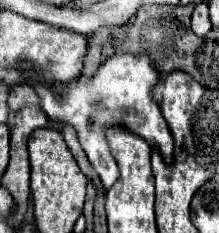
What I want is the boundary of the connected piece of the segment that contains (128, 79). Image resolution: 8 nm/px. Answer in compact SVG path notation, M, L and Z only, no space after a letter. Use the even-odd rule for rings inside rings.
M114 54L104 64L100 64L94 78L90 78L86 82L76 78L68 84L48 84L48 82L38 82L38 80L32 80L30 84L36 86L36 92L42 100L42 108L52 122L58 122L60 126L72 124L76 128L80 144L82 144L90 164L94 166L96 174L100 176L104 190L108 190L118 180L118 166L116 166L114 158L110 156L110 150L104 140L104 128L110 124L124 122L124 128L130 128L132 132L136 132L140 138L144 138L150 144L158 144L162 156L168 162L172 160L172 136L170 136L168 124L166 124L158 104L150 96L150 90L158 82L158 78L160 78L160 74L156 72L156 68L152 66L152 62L146 54L140 54L140 56ZM88 118L94 120L92 128L88 128L88 124L86 124Z

